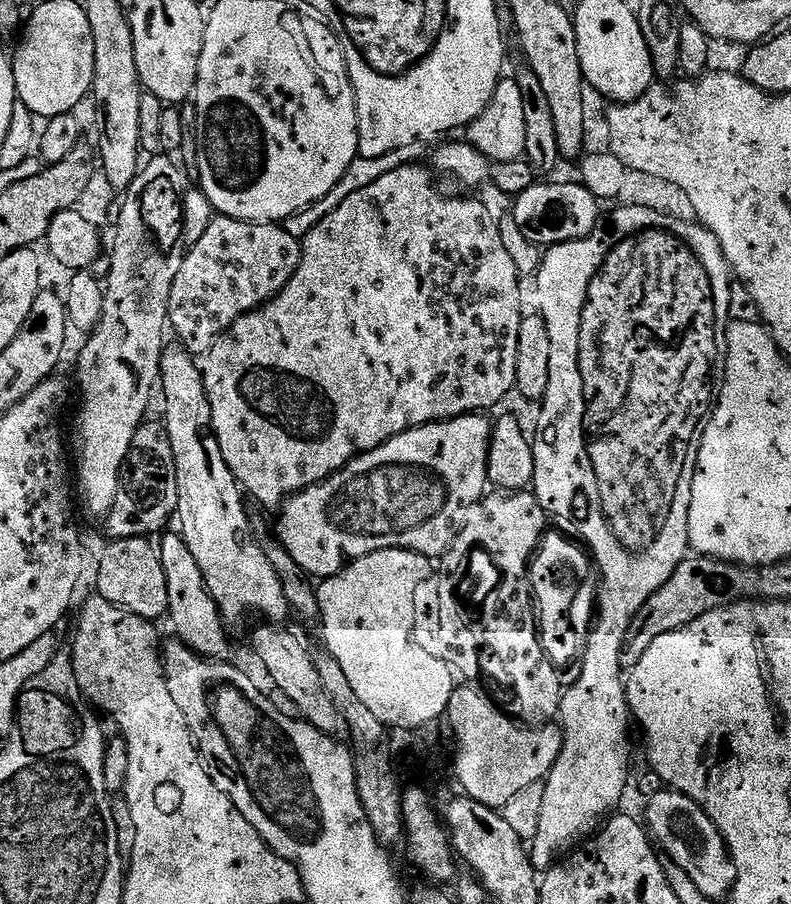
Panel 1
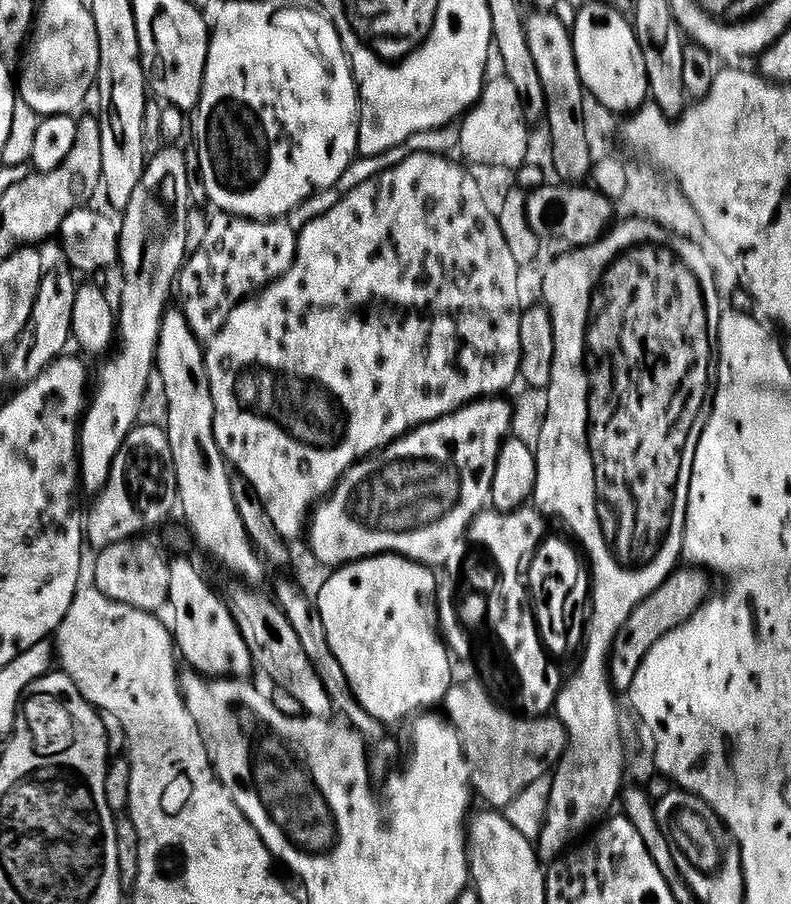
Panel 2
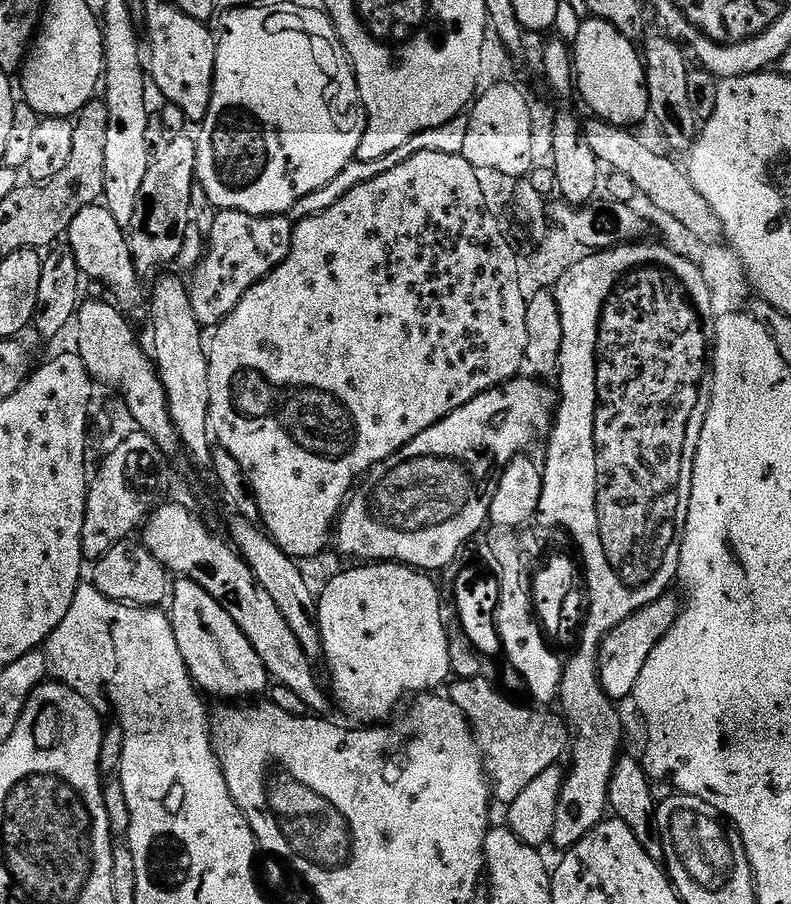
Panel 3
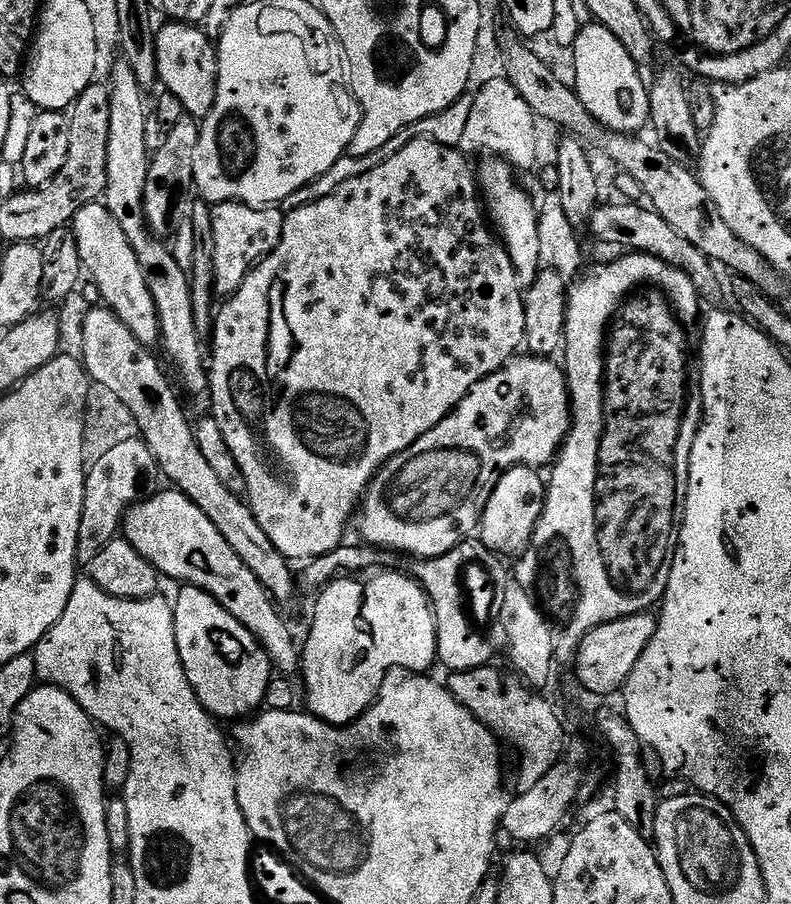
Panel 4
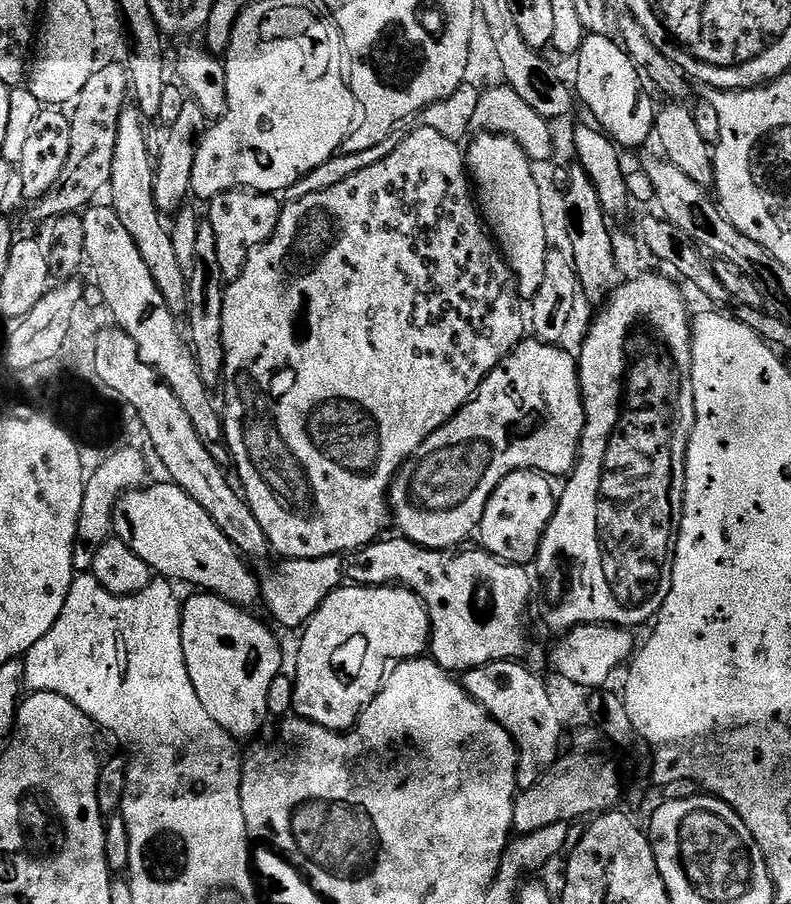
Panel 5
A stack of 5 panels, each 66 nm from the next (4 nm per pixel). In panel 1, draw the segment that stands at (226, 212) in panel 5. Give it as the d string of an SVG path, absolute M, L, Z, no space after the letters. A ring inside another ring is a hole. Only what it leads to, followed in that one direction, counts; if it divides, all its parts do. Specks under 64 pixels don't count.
M217 215L210 222L206 234L187 249L182 270L178 270L178 278L174 278L174 286L170 290L168 322L171 331L176 331L180 339L177 341L193 356L207 357L216 339L228 331L231 324L248 312L263 308L284 289L286 282L290 282L294 270L298 270L300 265L301 247L301 241L293 238L279 223L252 224L249 220Z

